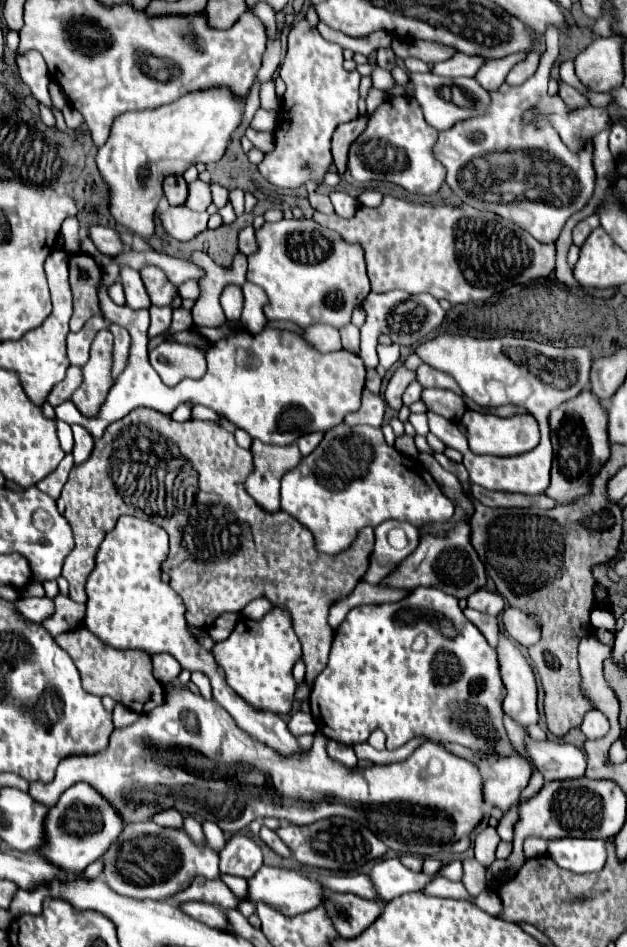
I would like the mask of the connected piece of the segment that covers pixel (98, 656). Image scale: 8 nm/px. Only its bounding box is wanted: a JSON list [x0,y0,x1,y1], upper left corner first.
[55,628,163,712]

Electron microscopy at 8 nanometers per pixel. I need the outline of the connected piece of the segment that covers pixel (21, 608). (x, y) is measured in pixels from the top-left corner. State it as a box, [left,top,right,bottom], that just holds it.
[13,598,53,622]

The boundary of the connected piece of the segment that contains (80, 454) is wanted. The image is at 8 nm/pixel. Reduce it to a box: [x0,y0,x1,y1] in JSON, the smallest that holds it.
[73,426,93,464]

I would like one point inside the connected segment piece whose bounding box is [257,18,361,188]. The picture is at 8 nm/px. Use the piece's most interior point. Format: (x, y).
(321, 94)

